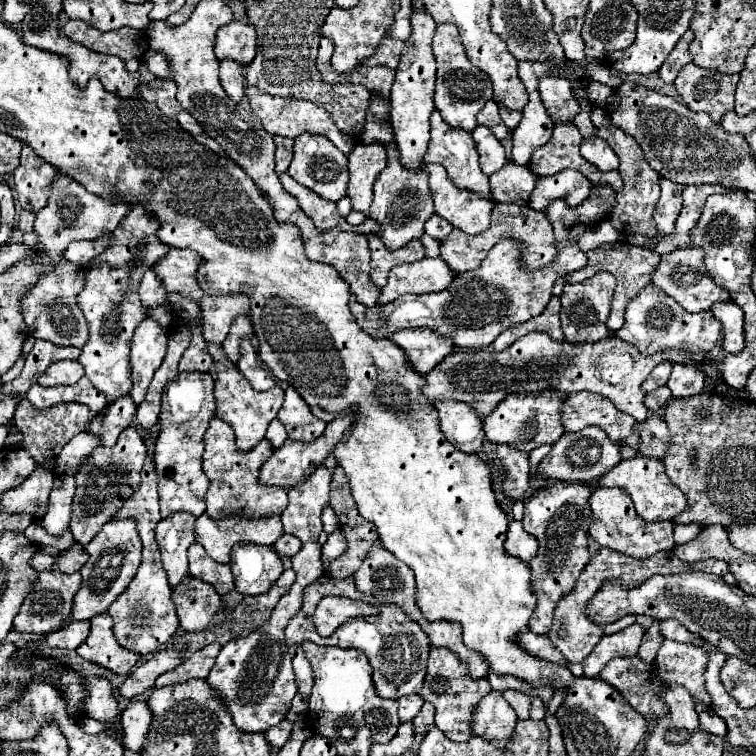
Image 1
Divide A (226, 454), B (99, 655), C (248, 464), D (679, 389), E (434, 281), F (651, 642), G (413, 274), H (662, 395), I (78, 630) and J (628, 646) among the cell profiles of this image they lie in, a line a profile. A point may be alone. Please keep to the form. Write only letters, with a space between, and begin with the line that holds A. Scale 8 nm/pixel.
A C
B
D
E G
F
H
I
J

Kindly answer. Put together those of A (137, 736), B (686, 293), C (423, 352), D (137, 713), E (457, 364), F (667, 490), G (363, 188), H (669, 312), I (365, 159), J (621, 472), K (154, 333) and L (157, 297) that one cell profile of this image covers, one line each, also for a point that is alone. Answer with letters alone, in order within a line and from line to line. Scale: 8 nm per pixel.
A D
B
C
E
F J
G I
H
K
L

